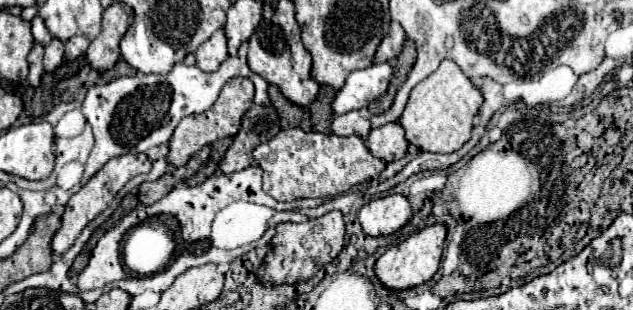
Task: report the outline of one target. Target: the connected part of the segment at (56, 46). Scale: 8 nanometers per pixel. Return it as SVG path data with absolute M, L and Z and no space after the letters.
M54 38L46 46L46 54L44 54L44 68L46 68L46 72L56 70L62 64L62 58L64 58L64 44L58 38Z

